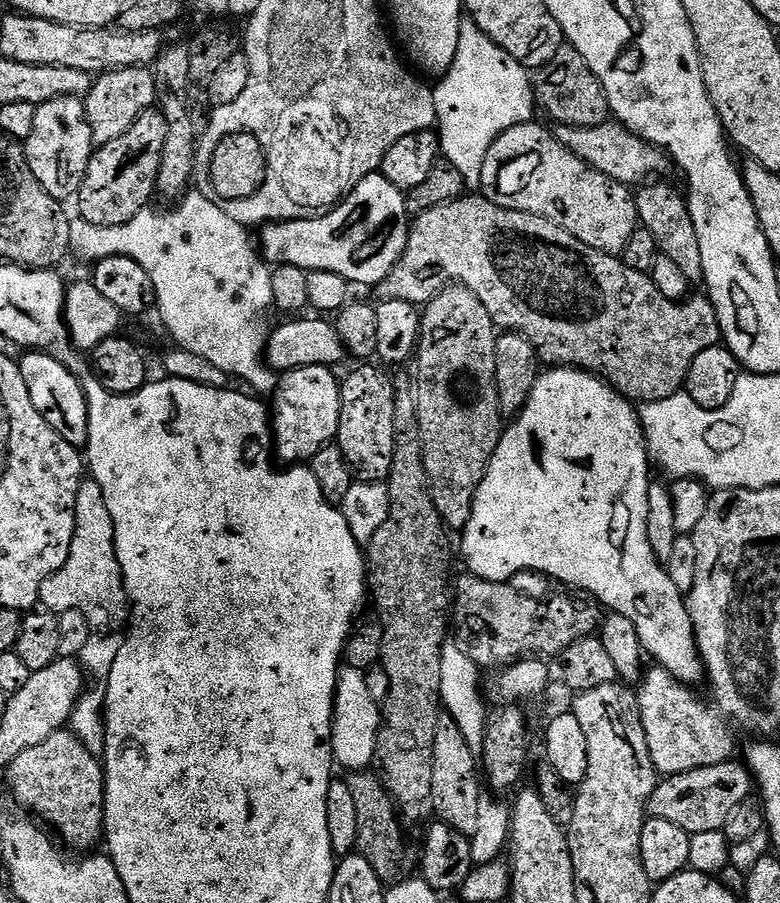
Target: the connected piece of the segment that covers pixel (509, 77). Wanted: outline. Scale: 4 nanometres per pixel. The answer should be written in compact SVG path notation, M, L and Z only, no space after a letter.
M465 18L460 22L460 38L458 54L454 58L452 68L435 85L434 102L436 103L436 122L440 138L440 151L443 159L449 160L456 167L459 179L465 185L479 185L482 178L482 162L486 162L486 154L490 146L506 130L519 124L527 124L533 119L532 111L537 111L536 97L532 91L532 76L529 69L518 63L498 42L494 42L475 22Z

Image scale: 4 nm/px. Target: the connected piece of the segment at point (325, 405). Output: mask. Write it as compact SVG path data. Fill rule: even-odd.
M306 366L287 373L275 393L274 452L285 460L285 465L296 466L301 462L312 462L316 455L335 441L340 434L341 381L336 380L335 371L326 366Z

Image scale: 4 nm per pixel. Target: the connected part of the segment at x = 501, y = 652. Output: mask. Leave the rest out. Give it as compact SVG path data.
M464 574L454 584L454 640L460 649L481 669L503 669L525 658L559 657L574 642L583 636L591 636L601 627L602 612L595 603L583 604L580 600L571 600L568 596L552 596L549 600L540 600L536 596L523 596L511 583L495 584L489 580L479 580L477 576Z

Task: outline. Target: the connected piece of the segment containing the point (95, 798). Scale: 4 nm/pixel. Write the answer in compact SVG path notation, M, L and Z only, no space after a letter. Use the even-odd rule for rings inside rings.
M55 732L46 742L22 750L6 769L6 776L12 796L17 800L15 803L33 817L49 820L44 822L51 825L58 836L60 831L59 839L69 849L92 850L96 843L104 840L104 766L97 753L91 752L75 732Z

